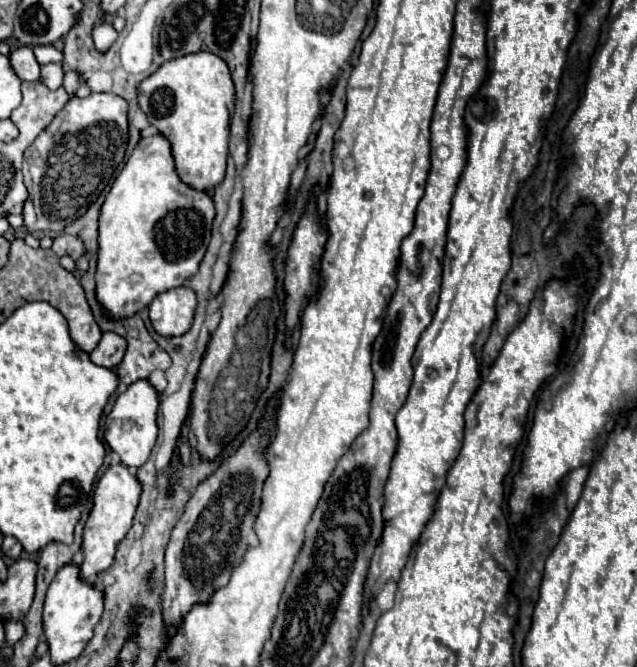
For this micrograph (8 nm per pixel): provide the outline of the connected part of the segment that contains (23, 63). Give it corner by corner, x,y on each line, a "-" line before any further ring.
22,46
14,52
10,52
8,58
12,60
10,66
12,66
14,74
20,76
20,80
36,82
40,78
40,64
36,62
36,56
34,56
30,46

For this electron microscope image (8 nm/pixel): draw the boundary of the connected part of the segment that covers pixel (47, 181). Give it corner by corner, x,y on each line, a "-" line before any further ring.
90,94
90,96
86,96
86,98
76,98
76,96
72,96
70,102
66,104
66,108
52,120
52,124
26,148
22,172
24,172
24,184
26,184
26,188
28,188
28,200
26,200
26,204
24,204
22,218
24,218
24,228
26,228
28,232
36,232
36,230
62,232
70,222
74,222
76,218
80,218
80,216
88,210
88,206
98,198
98,190
102,192
102,190
108,186
108,182
112,180
112,176
114,176
118,164
124,160
124,152
126,152
126,144
128,144
128,120
126,120
126,110
128,110
126,100
120,98
120,96
116,96
116,94

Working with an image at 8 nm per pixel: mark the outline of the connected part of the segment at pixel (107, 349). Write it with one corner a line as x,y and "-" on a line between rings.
104,332
100,344
90,354
90,360
96,366
104,366
104,368
114,370
122,362
124,352
126,352
126,340
114,332

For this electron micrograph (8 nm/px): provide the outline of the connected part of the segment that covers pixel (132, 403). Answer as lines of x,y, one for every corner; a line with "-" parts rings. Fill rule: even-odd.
138,380
124,394
116,398
112,412
106,416
104,440
120,456
120,462
128,468
138,470
150,456
150,450
158,434
158,426
156,426
158,402
160,402
158,392
148,384
148,380

